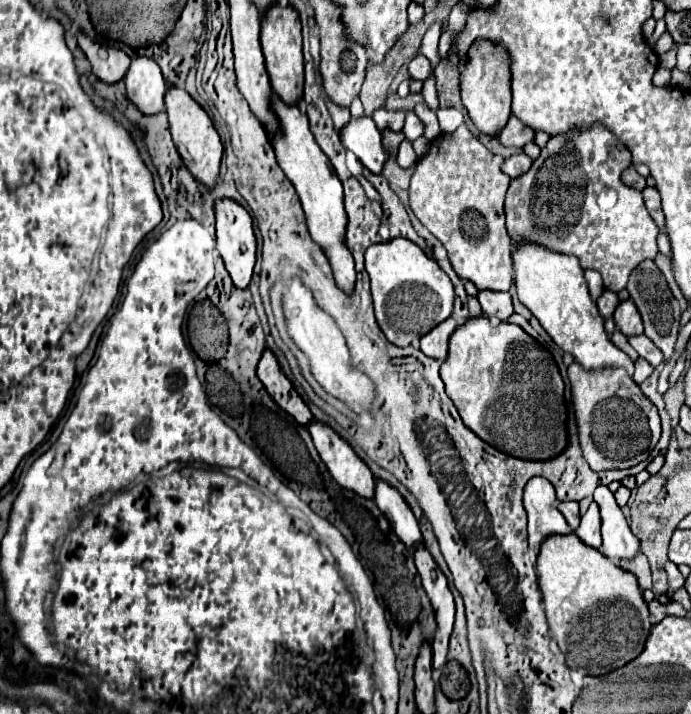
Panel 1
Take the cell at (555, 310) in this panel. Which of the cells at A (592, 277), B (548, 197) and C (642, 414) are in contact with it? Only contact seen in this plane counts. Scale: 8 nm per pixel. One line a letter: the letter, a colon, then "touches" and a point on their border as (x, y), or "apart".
A: touches (587, 286)
B: touches (552, 250)
C: touches (604, 368)

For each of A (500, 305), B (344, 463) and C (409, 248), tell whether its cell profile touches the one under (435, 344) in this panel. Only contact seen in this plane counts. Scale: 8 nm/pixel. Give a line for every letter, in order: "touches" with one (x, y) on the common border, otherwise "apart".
A: apart
B: apart
C: touches (433, 328)

